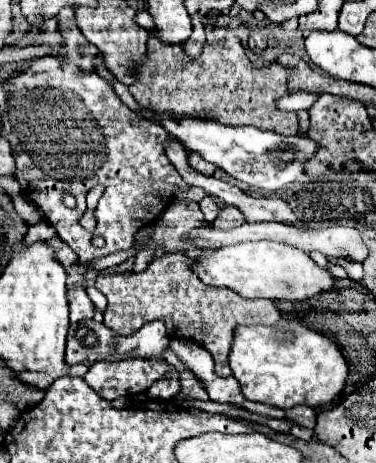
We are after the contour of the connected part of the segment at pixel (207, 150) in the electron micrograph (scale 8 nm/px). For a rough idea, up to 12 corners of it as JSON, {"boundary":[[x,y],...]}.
{"boundary":[[158,113],[188,151],[234,179],[280,191],[318,145],[252,125]]}

